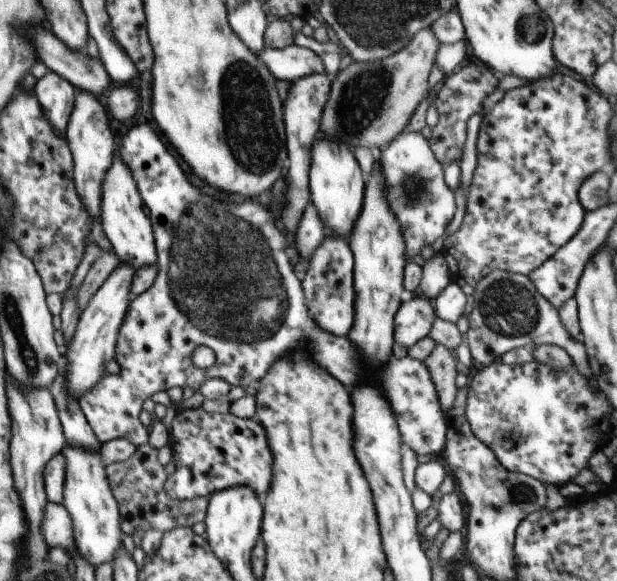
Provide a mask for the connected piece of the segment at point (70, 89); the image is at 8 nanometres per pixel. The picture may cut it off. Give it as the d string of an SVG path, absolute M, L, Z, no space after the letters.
M49 70L47 76L39 80L35 92L39 94L39 100L51 124L57 128L57 132L65 134L69 130L71 116L75 112L77 94L79 94L77 86L67 78Z

